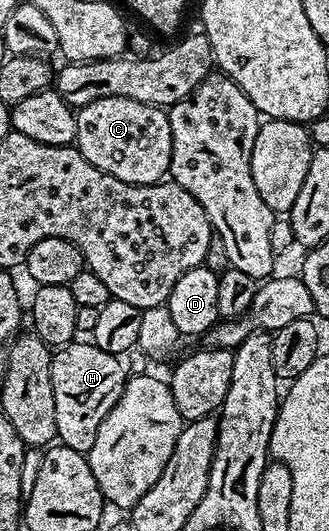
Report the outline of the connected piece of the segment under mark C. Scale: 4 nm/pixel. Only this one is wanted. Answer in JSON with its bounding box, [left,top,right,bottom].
[74,96,172,186]

